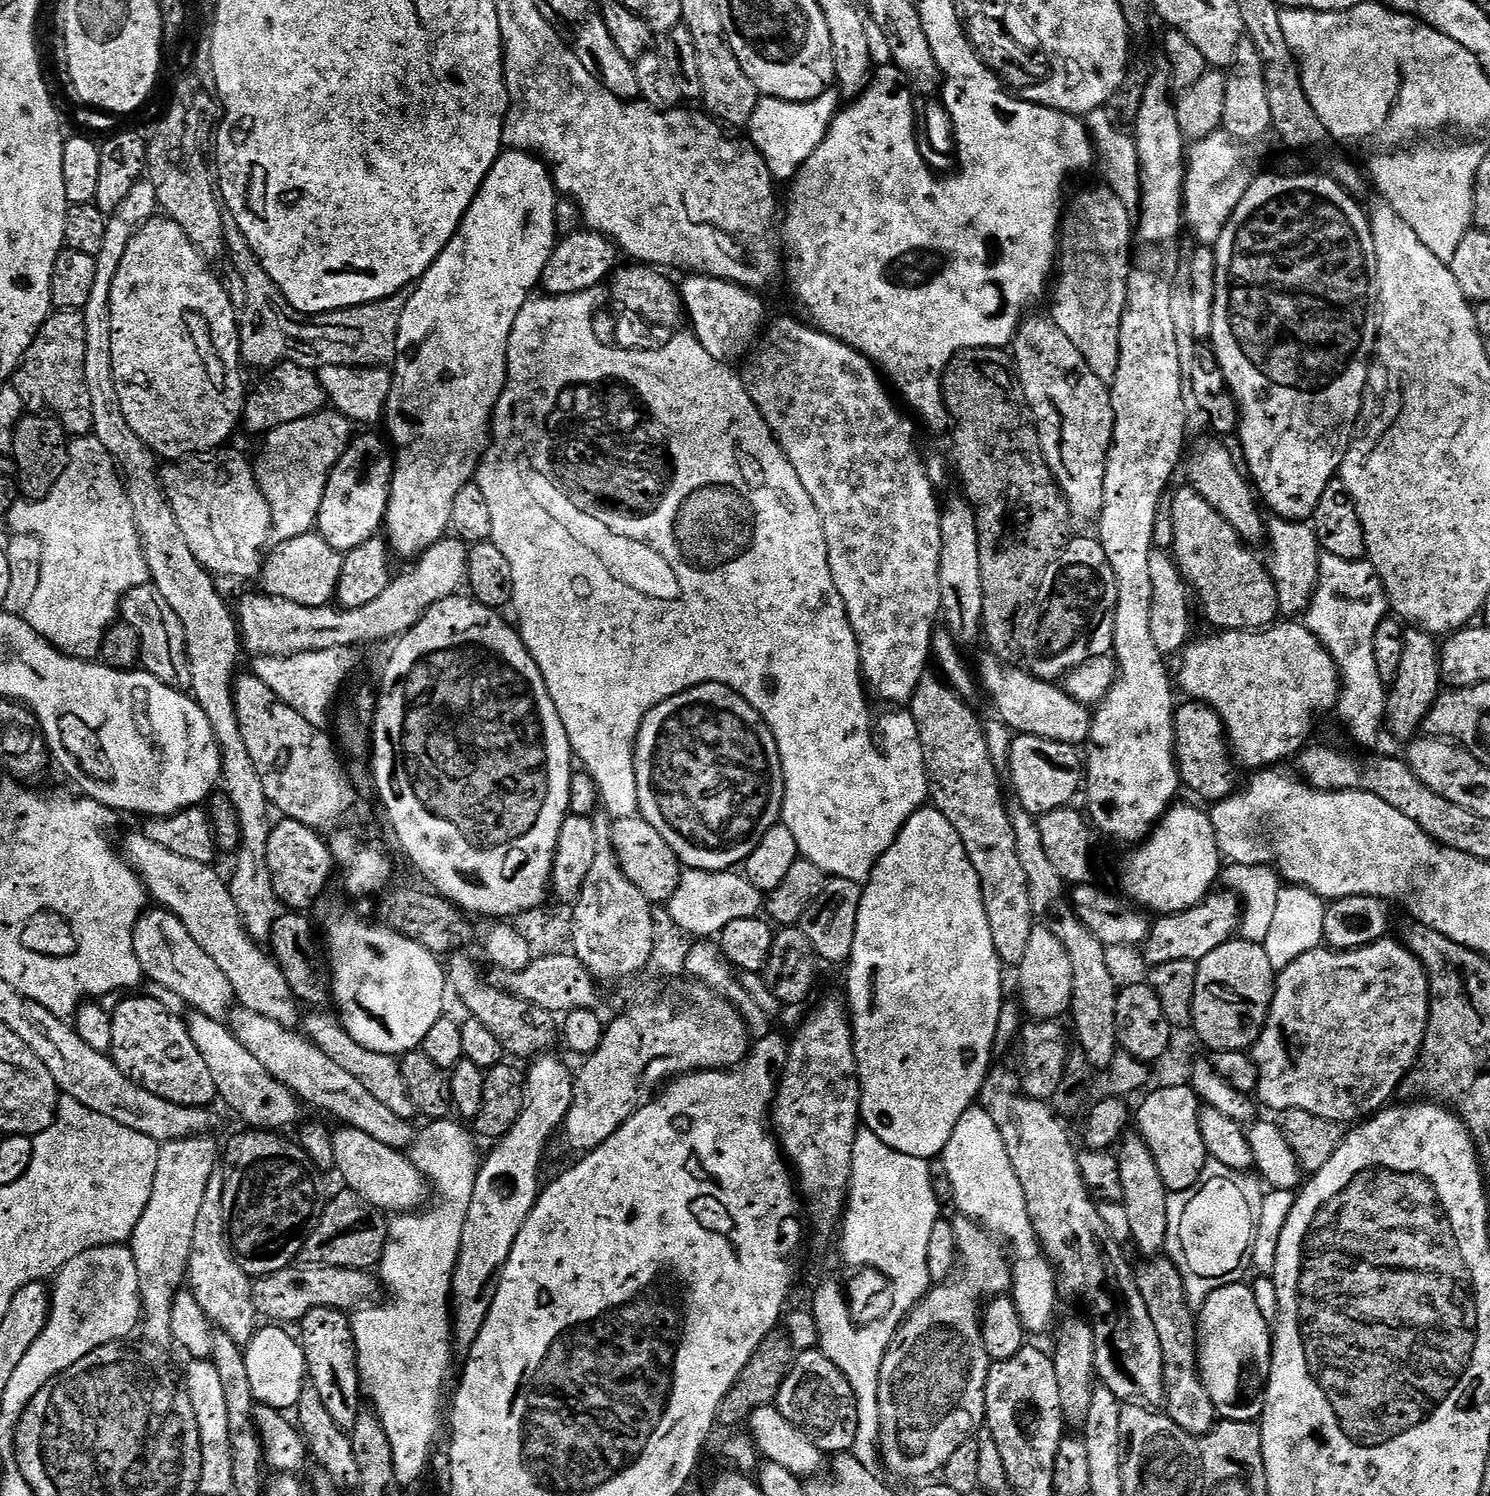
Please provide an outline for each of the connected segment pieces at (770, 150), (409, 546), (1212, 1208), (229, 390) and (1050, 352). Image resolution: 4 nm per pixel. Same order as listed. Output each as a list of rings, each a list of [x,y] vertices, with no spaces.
[[[831,88],[818,98],[806,102],[790,102],[779,100],[773,96],[757,99],[756,109],[746,126],[750,143],[762,154],[766,166],[770,170],[773,181],[791,181],[801,166],[818,150],[822,138],[832,125],[832,118],[840,109],[842,98],[837,89]]]
[[[501,151],[500,157],[486,174],[478,194],[472,199],[472,205],[466,210],[459,230],[452,235],[450,242],[442,250],[442,254],[438,254],[435,262],[424,271],[418,283],[411,289],[406,302],[406,310],[402,310],[402,322],[398,326],[398,346],[392,372],[392,389],[388,395],[386,409],[386,424],[388,420],[389,432],[387,435],[390,437],[391,447],[394,449],[394,467],[388,509],[384,515],[384,528],[386,529],[386,539],[397,557],[420,557],[427,548],[443,539],[452,522],[450,510],[454,507],[454,498],[457,496],[458,490],[462,490],[462,486],[473,483],[476,469],[480,467],[480,458],[490,443],[492,410],[496,407],[498,398],[508,381],[508,343],[510,342],[510,334],[514,330],[514,318],[518,318],[518,310],[522,310],[525,302],[537,291],[535,288],[538,288],[541,283],[546,270],[546,262],[550,262],[550,254],[556,248],[558,239],[556,200],[558,201],[558,193],[556,185],[552,182],[549,165],[530,152]]]
[[[1209,1175],[1195,1188],[1173,1192],[1168,1197],[1166,1256],[1182,1274],[1188,1303],[1196,1310],[1214,1290],[1243,1281],[1251,1260],[1257,1273],[1275,1273],[1278,1238],[1282,1238],[1282,1226],[1286,1226],[1297,1197],[1295,1191],[1269,1191],[1260,1204],[1260,1221],[1256,1224],[1247,1194],[1231,1180],[1231,1175],[1222,1175],[1226,1176]]]
[[[157,214],[141,226],[134,238],[130,238],[130,246],[126,246],[126,255],[122,257],[122,266],[118,266],[118,274],[114,277],[114,286],[110,286],[110,342],[114,353],[114,382],[118,386],[118,399],[122,402],[126,422],[130,422],[130,430],[134,430],[134,434],[138,434],[138,438],[142,438],[142,442],[146,442],[146,446],[150,446],[157,457],[168,462],[208,454],[227,445],[242,424],[246,387],[244,388],[244,380],[240,377],[242,357],[238,308],[233,297],[232,300],[228,297],[223,282],[212,273],[212,268],[213,265],[204,259],[203,254],[186,236],[186,230],[178,226],[178,222]]]
[[[1047,315],[1032,316],[1021,320],[1016,330],[1016,338],[1010,345],[1010,355],[1014,361],[1016,379],[1019,380],[1026,402],[1036,421],[1040,435],[1042,454],[1054,474],[1056,484],[1068,503],[1073,517],[1099,517],[1104,505],[1104,479],[1108,465],[1108,451],[1112,449],[1114,434],[1114,406],[1109,385],[1100,381],[1098,374],[1086,366],[1086,358],[1078,354],[1078,346],[1058,330],[1058,326]]]

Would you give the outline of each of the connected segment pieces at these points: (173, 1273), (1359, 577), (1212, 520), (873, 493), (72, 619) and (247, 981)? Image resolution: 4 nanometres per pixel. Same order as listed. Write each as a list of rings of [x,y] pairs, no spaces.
[[[211,1135],[165,1141],[160,1147],[158,1171],[150,1202],[138,1220],[128,1247],[138,1268],[142,1311],[142,1334],[151,1344],[169,1347],[173,1342],[171,1310],[173,1300],[185,1283],[192,1253],[195,1223],[198,1222],[206,1186],[217,1169],[220,1145]]]
[[[1324,552],[1320,557],[1320,573],[1316,583],[1316,593],[1312,595],[1312,602],[1308,605],[1306,623],[1318,639],[1326,646],[1326,650],[1334,658],[1336,669],[1340,671],[1340,698],[1338,713],[1344,728],[1361,744],[1364,750],[1372,750],[1380,740],[1380,731],[1386,728],[1386,713],[1388,711],[1388,692],[1386,682],[1378,674],[1378,662],[1374,662],[1374,634],[1378,626],[1389,615],[1388,595],[1376,573],[1374,565],[1367,559],[1347,560],[1334,558],[1334,554]]]
[[[1181,486],[1176,493],[1171,493],[1173,502],[1174,520],[1174,540],[1171,551],[1180,571],[1184,573],[1184,579],[1190,585],[1191,591],[1200,599],[1200,608],[1204,611],[1204,616],[1216,630],[1227,630],[1229,628],[1267,628],[1277,623],[1281,615],[1278,606],[1278,594],[1272,581],[1272,576],[1268,573],[1265,561],[1255,556],[1253,549],[1241,540],[1240,535],[1192,488]]]
[[[784,316],[781,320],[770,324],[763,329],[758,343],[751,349],[747,359],[743,361],[744,385],[754,406],[758,406],[762,418],[768,424],[768,429],[780,443],[780,449],[786,454],[790,466],[794,466],[798,478],[802,478],[802,486],[806,486],[806,494],[810,494],[810,498],[822,518],[830,574],[834,574],[834,586],[838,586],[838,594],[842,594],[846,614],[850,618],[850,626],[856,635],[860,651],[860,674],[864,678],[867,691],[875,699],[877,696],[878,699],[892,704],[888,706],[907,705],[912,699],[914,690],[918,690],[918,682],[922,682],[922,678],[929,671],[930,657],[932,656],[932,634],[937,631],[938,621],[942,616],[939,594],[939,558],[942,554],[942,534],[939,533],[939,522],[942,504],[940,500],[936,501],[937,489],[934,487],[932,479],[928,477],[927,463],[922,456],[920,460],[919,454],[916,453],[916,444],[912,441],[912,428],[904,421],[903,414],[896,409],[897,401],[895,399],[892,401],[888,397],[889,389],[886,387],[877,365],[858,350],[854,350],[848,344],[843,344],[842,341],[830,334],[819,332],[817,328],[812,327],[811,323],[805,322],[803,319],[791,320],[790,317]]]
[[[91,434],[75,437],[68,445],[68,465],[66,470],[62,470],[62,478],[58,478],[54,490],[50,490],[50,494],[46,494],[44,500],[27,500],[13,504],[10,513],[11,520],[16,530],[29,536],[37,536],[42,542],[42,579],[38,581],[38,591],[34,593],[30,606],[26,606],[26,610],[22,613],[24,619],[28,621],[30,627],[38,630],[38,634],[52,643],[58,651],[65,652],[68,656],[77,656],[80,660],[96,660],[104,641],[102,634],[114,622],[114,600],[112,604],[112,596],[108,593],[112,588],[111,580],[120,580],[119,591],[121,593],[129,592],[138,586],[147,584],[150,580],[144,549],[140,547],[138,526],[134,522],[134,510],[130,506],[130,498],[124,488],[124,481],[120,479],[120,473],[112,460],[112,456],[106,450],[106,446],[102,446],[102,442],[98,442],[98,438]]]
[[[140,830],[125,838],[122,852],[128,863],[140,873],[151,899],[155,903],[157,900],[160,903],[157,905],[163,909],[173,912],[182,926],[190,930],[190,938],[194,938],[194,942],[198,942],[198,946],[202,946],[202,950],[206,950],[206,954],[218,962],[222,974],[226,974],[230,982],[232,995],[239,1007],[254,1010],[264,1018],[274,1018],[274,1022],[289,1030],[301,1023],[301,1005],[293,999],[286,974],[282,974],[275,959],[265,949],[264,953],[260,949],[263,947],[252,939],[232,897],[229,881],[225,877],[223,880],[212,864],[182,858],[158,846],[158,842],[150,842],[150,838]]]

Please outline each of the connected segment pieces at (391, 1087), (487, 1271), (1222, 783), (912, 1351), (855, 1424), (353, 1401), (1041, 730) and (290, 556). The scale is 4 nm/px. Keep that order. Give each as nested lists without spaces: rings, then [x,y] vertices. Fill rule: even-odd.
[[[312,1010],[309,1011],[312,1012],[309,1016],[307,1013],[303,1017],[302,1028],[308,1039],[320,1047],[322,1054],[326,1054],[326,1058],[334,1058],[334,1062],[338,1062],[338,1066],[342,1066],[342,1070],[354,1074],[354,1078],[358,1078],[358,1082],[362,1082],[362,1086],[366,1086],[366,1090],[370,1090],[370,1094],[374,1094],[374,1098],[378,1098],[378,1102],[390,1106],[390,1110],[394,1110],[394,1114],[398,1114],[402,1119],[412,1120],[418,1111],[408,1093],[406,1082],[402,1078],[400,1060],[395,1056],[366,1050],[366,1046],[358,1046],[358,1042],[354,1042],[354,1038],[350,1038],[350,1034],[341,1024],[339,1015],[332,1013],[331,1016],[330,1013],[324,1011],[328,1010]]]
[[[556,1054],[537,1056],[527,1065],[524,1081],[524,1109],[508,1133],[491,1145],[492,1153],[479,1165],[470,1210],[462,1226],[462,1246],[452,1275],[452,1339],[457,1353],[471,1353],[482,1326],[494,1306],[494,1294],[500,1285],[506,1262],[518,1242],[518,1233],[526,1226],[530,1210],[542,1191],[540,1163],[544,1147],[555,1132],[561,1131],[572,1105],[573,1069],[568,1069]]]
[[[1184,702],[1176,713],[1176,763],[1180,770],[1180,783],[1185,789],[1197,792],[1207,802],[1224,800],[1238,787],[1233,753],[1220,716],[1209,704]]]
[[[959,1214],[951,1217],[952,1229],[954,1230],[954,1242],[956,1243],[957,1265],[952,1269],[946,1279],[939,1281],[935,1286],[928,1289],[928,1293],[915,1304],[900,1321],[886,1354],[882,1358],[882,1370],[878,1382],[874,1386],[876,1389],[875,1407],[880,1407],[880,1452],[884,1455],[884,1464],[896,1476],[901,1476],[904,1480],[920,1480],[932,1478],[946,1466],[946,1461],[950,1459],[950,1454],[962,1446],[962,1442],[973,1439],[981,1427],[986,1424],[984,1411],[986,1410],[986,1378],[990,1367],[990,1357],[986,1350],[986,1342],[982,1334],[982,1305],[998,1296],[1005,1295],[1012,1286],[1012,1262],[1005,1245],[991,1232],[987,1232],[976,1220],[971,1220],[968,1216]]]
[[[816,1348],[801,1351],[792,1361],[792,1368],[786,1374],[776,1395],[775,1408],[782,1418],[790,1422],[802,1434],[806,1434],[825,1454],[848,1454],[856,1444],[860,1432],[860,1408],[850,1382],[826,1358],[826,1354]]]
[[[315,1308],[306,1314],[304,1320],[299,1321],[299,1328],[298,1339],[304,1349],[304,1361],[308,1363],[307,1379],[318,1386],[318,1394],[334,1422],[338,1422],[344,1432],[351,1433],[362,1411],[362,1385],[349,1313],[339,1308]]]
[[[991,654],[985,657],[980,664],[980,680],[985,690],[992,695],[995,715],[1013,733],[1066,742],[1073,746],[1083,745],[1087,741],[1092,729],[1089,705],[1072,698],[1059,683],[1039,680],[1031,671],[1023,667],[1016,668],[1020,666],[1009,666]]]
[[[315,530],[298,538],[279,541],[275,547],[265,555],[264,567],[258,577],[264,594],[289,599],[306,607],[326,607],[335,601],[338,577],[342,575],[343,552],[334,550],[334,546]]]

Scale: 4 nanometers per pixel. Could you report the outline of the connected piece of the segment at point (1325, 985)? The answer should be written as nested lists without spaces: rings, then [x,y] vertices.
[[[1385,938],[1367,944],[1361,948],[1351,948],[1348,952],[1339,952],[1335,948],[1321,946],[1310,954],[1302,954],[1298,962],[1290,962],[1277,975],[1276,993],[1272,999],[1272,1005],[1268,1011],[1268,1020],[1264,1024],[1255,1044],[1250,1049],[1252,1061],[1258,1070],[1258,1082],[1255,1095],[1260,1096],[1259,1103],[1273,1108],[1276,1114],[1297,1108],[1298,1110],[1310,1110],[1310,1114],[1318,1114],[1318,1118],[1335,1120],[1341,1126],[1352,1126],[1365,1118],[1371,1117],[1389,1103],[1388,1100],[1397,1091],[1401,1091],[1405,1078],[1416,1066],[1420,1058],[1420,1047],[1424,1045],[1424,1035],[1428,1025],[1428,1015],[1432,1005],[1432,993],[1428,987],[1428,972],[1409,948],[1404,947],[1399,939]]]

